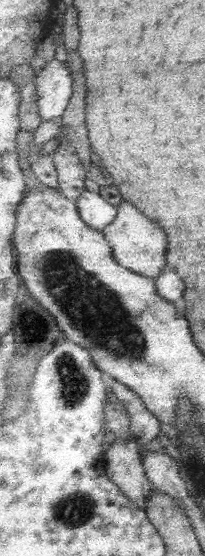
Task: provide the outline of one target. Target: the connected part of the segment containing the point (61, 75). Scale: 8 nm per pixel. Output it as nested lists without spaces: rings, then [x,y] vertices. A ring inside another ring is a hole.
[[[55,58],[48,61],[38,73],[34,85],[41,119],[61,120],[74,94],[74,79],[68,64]]]

